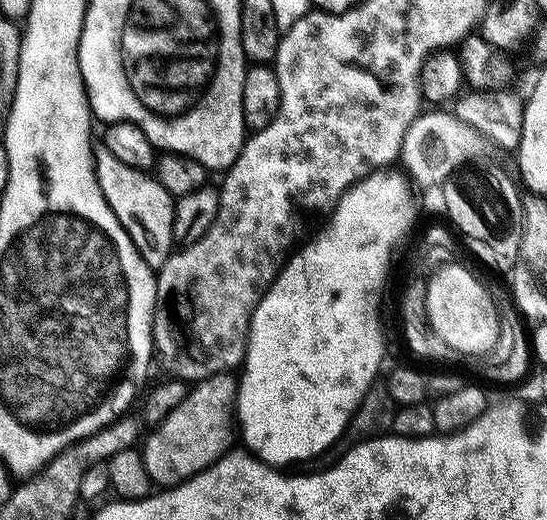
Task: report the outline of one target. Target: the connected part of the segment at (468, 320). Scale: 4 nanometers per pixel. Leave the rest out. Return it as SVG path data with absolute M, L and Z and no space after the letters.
M440 266L427 279L429 322L452 352L481 356L501 341L500 315L494 310L487 288L464 266Z

